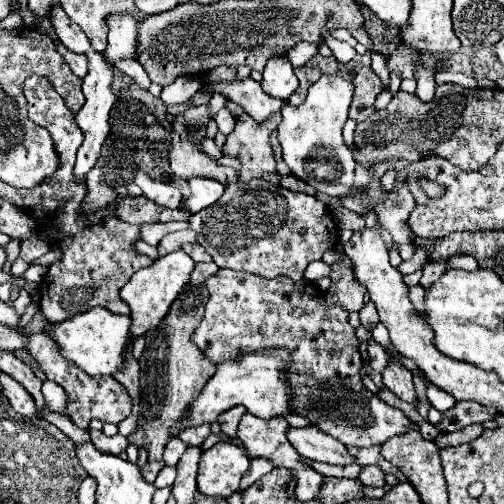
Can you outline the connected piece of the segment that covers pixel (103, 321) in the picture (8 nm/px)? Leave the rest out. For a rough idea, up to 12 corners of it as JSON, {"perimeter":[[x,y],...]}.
{"perimeter":[[92,308],[54,326],[90,376],[124,368],[130,316]]}

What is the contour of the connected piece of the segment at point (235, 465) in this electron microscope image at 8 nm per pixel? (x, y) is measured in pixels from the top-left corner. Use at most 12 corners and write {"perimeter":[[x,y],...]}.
{"perimeter":[[218,442],[202,452],[198,490],[238,492],[250,458],[244,446]]}

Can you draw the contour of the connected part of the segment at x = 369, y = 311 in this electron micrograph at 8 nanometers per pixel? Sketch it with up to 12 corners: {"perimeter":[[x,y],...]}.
{"perimeter":[[364,304],[360,310],[362,326],[372,330],[380,322],[376,306]]}

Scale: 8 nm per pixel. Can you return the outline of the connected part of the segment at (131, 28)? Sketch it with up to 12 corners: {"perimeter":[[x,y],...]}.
{"perimeter":[[108,16],[108,66],[138,60],[136,20]]}

